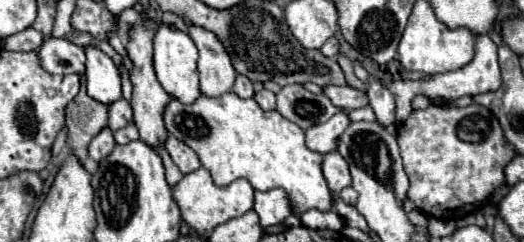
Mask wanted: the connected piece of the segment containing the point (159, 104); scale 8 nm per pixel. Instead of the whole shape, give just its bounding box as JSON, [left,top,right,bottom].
[126,19,170,145]

